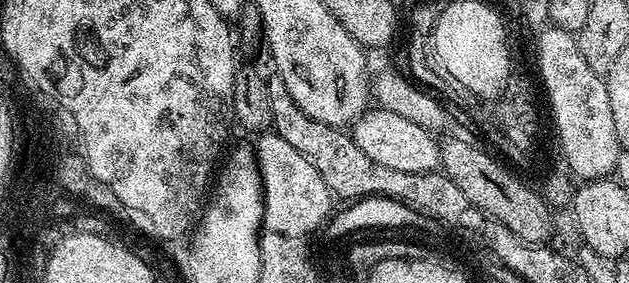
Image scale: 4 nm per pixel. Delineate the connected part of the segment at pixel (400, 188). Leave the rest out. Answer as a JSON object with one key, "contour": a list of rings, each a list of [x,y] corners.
{"contour":[[[278,74],[268,75],[266,83],[269,106],[272,107],[273,130],[285,138],[285,142],[289,142],[289,146],[293,146],[293,150],[297,150],[297,154],[301,154],[301,158],[305,158],[309,166],[317,170],[317,174],[321,174],[321,182],[329,186],[332,197],[339,199],[340,196],[343,202],[352,202],[367,196],[384,196],[408,204],[428,218],[436,216],[439,220],[461,220],[461,210],[468,205],[467,199],[442,171],[406,172],[381,166],[381,162],[373,162],[373,158],[368,158],[361,151],[361,146],[357,146],[357,142],[353,142],[353,138],[344,129],[307,117],[290,97],[285,82]]]}

